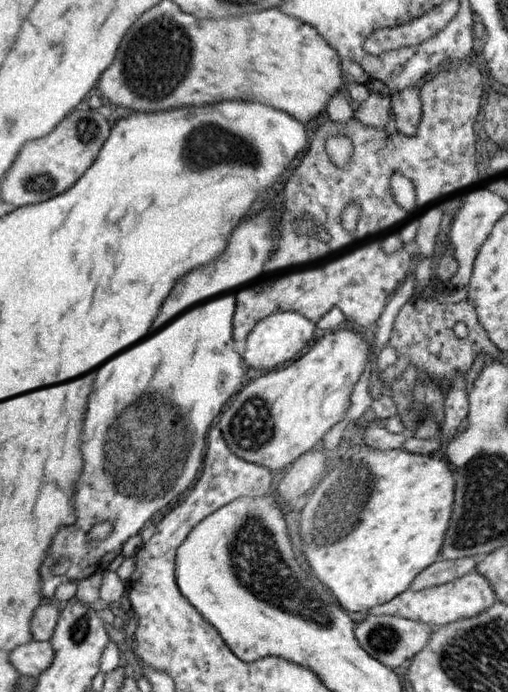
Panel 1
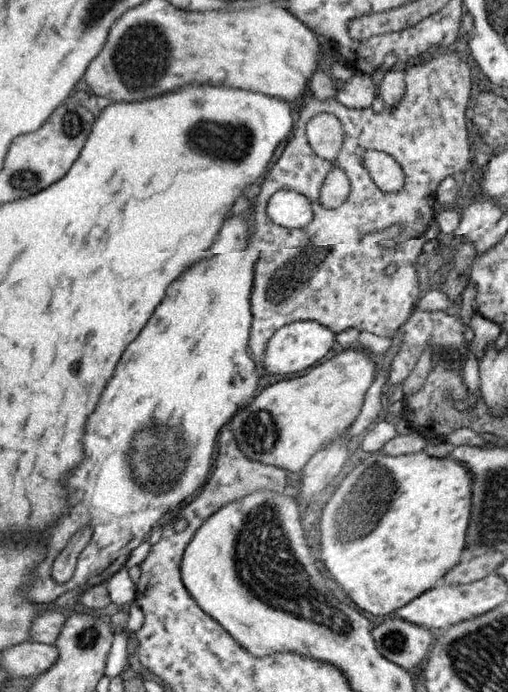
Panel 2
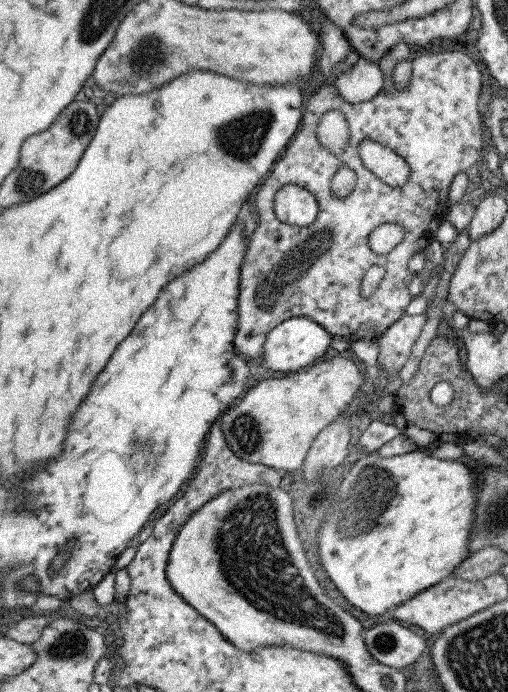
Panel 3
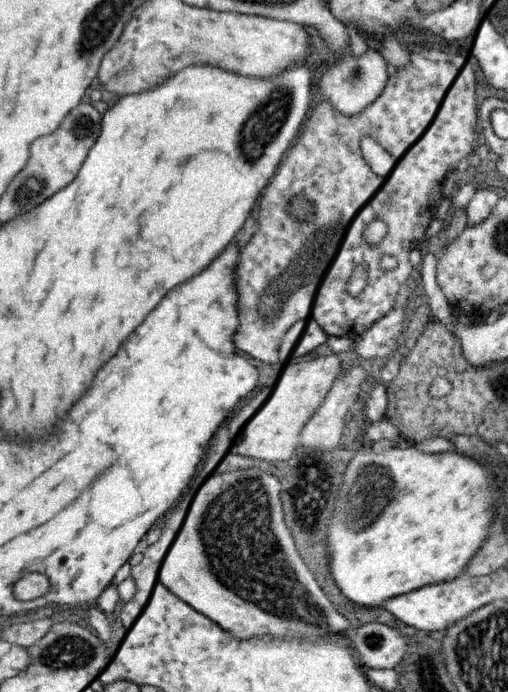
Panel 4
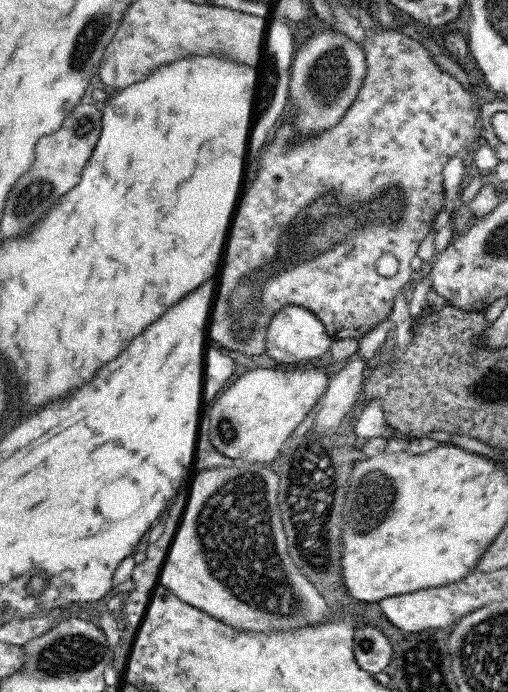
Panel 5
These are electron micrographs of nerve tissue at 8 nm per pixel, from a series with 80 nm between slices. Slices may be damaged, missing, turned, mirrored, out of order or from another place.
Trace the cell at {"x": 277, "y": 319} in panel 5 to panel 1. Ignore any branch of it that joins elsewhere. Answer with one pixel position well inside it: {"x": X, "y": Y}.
{"x": 271, "y": 344}

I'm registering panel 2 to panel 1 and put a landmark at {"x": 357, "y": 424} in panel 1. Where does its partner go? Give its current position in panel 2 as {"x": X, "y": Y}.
{"x": 369, "y": 430}

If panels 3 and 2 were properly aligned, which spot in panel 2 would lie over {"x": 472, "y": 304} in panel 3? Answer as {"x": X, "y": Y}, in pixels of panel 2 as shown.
{"x": 481, "y": 302}

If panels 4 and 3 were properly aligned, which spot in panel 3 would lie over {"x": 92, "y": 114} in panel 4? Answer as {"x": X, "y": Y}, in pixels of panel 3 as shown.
{"x": 87, "y": 111}

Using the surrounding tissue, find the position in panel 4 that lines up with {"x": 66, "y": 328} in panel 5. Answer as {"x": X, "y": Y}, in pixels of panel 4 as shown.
{"x": 59, "y": 327}

